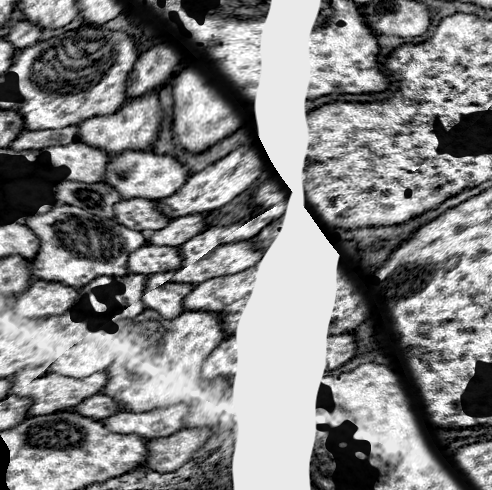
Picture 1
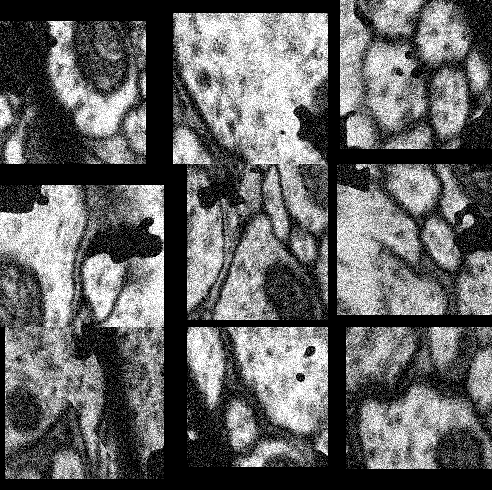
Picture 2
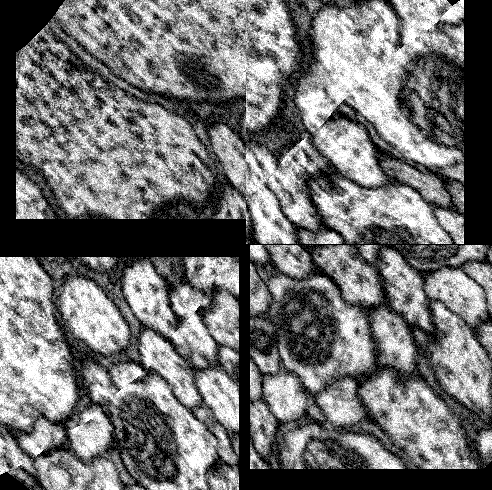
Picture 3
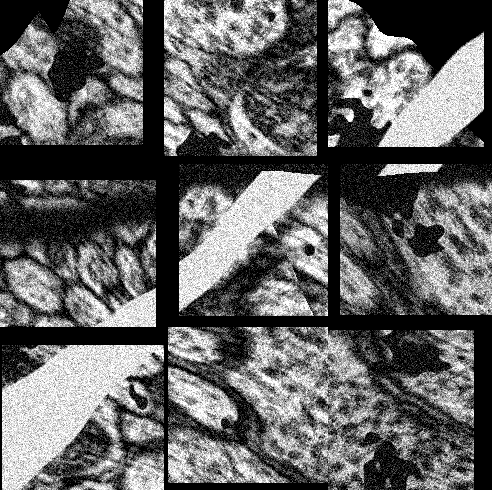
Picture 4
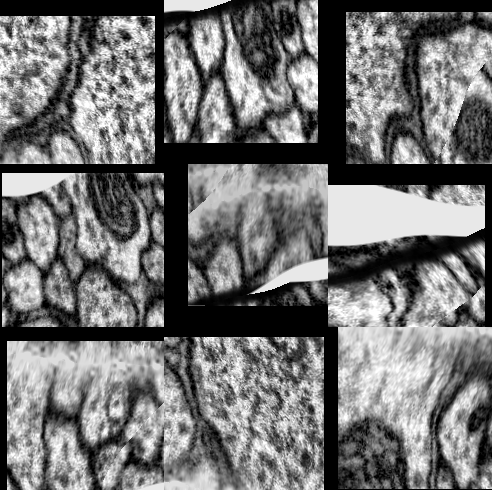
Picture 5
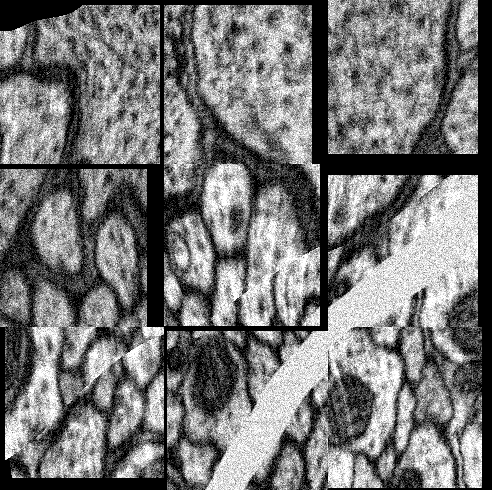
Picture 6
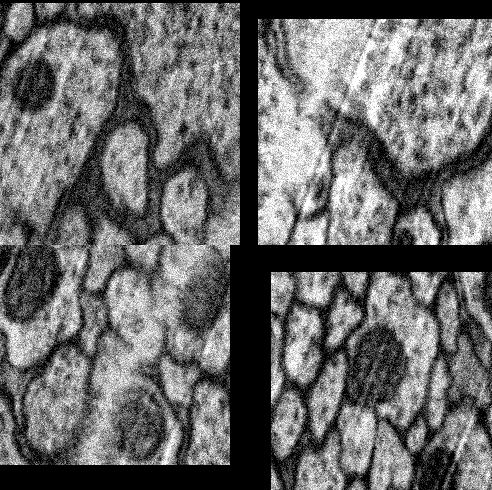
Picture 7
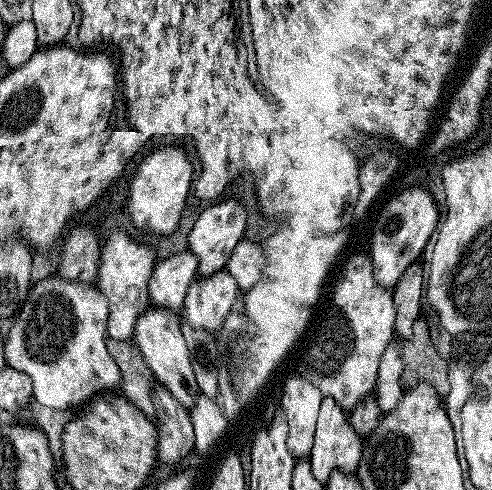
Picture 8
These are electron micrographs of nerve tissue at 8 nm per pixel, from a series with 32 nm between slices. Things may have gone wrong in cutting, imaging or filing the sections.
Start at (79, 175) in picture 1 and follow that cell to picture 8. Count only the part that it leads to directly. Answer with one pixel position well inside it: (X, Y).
(163, 346)

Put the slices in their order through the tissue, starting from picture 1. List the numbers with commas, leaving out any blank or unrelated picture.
1, 2, 3, 4, 5, 6, 7, 8

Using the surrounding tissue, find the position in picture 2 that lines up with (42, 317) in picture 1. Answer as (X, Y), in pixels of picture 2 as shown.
(427, 252)

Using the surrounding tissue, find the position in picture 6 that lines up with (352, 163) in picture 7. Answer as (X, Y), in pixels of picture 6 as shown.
(278, 207)

